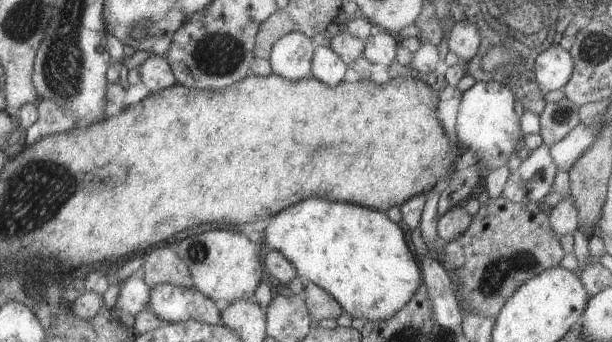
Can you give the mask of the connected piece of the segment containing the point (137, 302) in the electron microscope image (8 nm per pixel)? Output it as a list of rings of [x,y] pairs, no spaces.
[[[130,277],[122,284],[122,293],[117,308],[135,316],[146,311],[150,308],[152,290],[146,277],[142,279]]]

